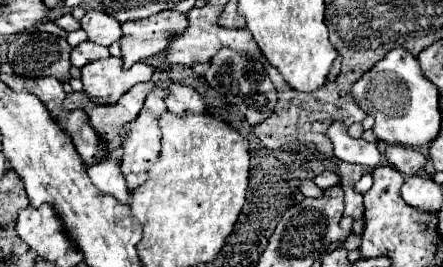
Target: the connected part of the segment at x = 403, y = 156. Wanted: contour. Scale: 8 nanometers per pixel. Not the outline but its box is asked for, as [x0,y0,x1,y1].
[386,146,426,176]

